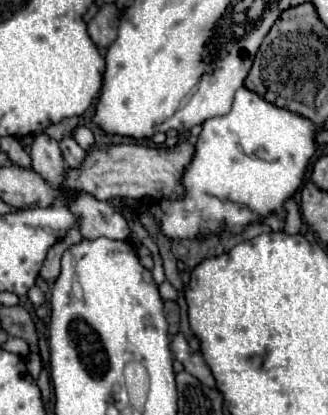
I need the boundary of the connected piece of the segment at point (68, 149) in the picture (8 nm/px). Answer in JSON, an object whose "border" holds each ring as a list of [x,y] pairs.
{"border":[[[65,136],[61,142],[59,142],[61,150],[63,150],[63,158],[67,162],[69,168],[73,170],[79,170],[79,166],[85,162],[87,158],[87,152],[77,144],[77,140],[73,136]]]}

